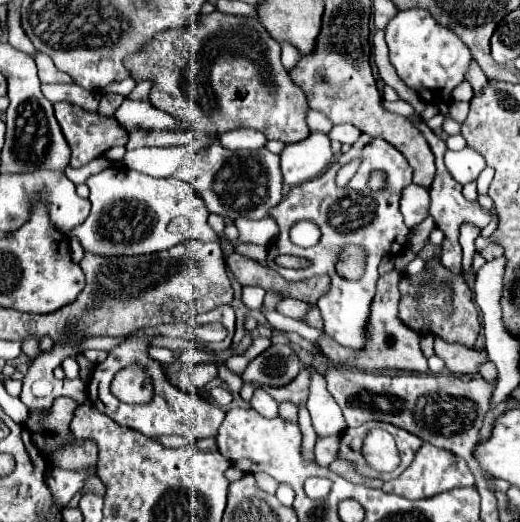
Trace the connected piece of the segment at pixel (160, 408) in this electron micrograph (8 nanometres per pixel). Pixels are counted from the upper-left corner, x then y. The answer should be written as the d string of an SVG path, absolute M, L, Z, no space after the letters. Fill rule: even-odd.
M195 316L187 322L181 322L181 324L163 324L163 326L157 326L157 328L143 328L143 330L137 330L135 334L129 334L125 338L125 342L121 342L119 346L115 346L115 350L109 350L109 356L107 360L103 360L101 364L95 366L93 370L93 376L87 384L87 396L89 400L93 402L93 406L103 412L105 416L109 416L111 420L119 422L121 426L129 426L129 428L135 428L139 432L143 432L145 436L161 436L161 434L179 434L179 436L185 436L185 438L191 438L191 440L197 440L197 438L209 438L209 436L215 436L223 418L225 418L225 410L221 410L219 406L211 404L209 400L205 398L197 398L193 394L189 394L187 390L179 388L179 386L173 386L163 370L163 364L153 360L149 356L149 348L151 348L151 338L157 338L157 336L173 336L173 338L191 338L193 336L193 328L197 324L203 324L203 318ZM131 362L141 362L145 364L147 372L151 374L151 380L155 384L155 398L149 402L149 404L125 404L125 402L119 402L111 392L109 392L109 384L113 380L113 376L129 366Z

